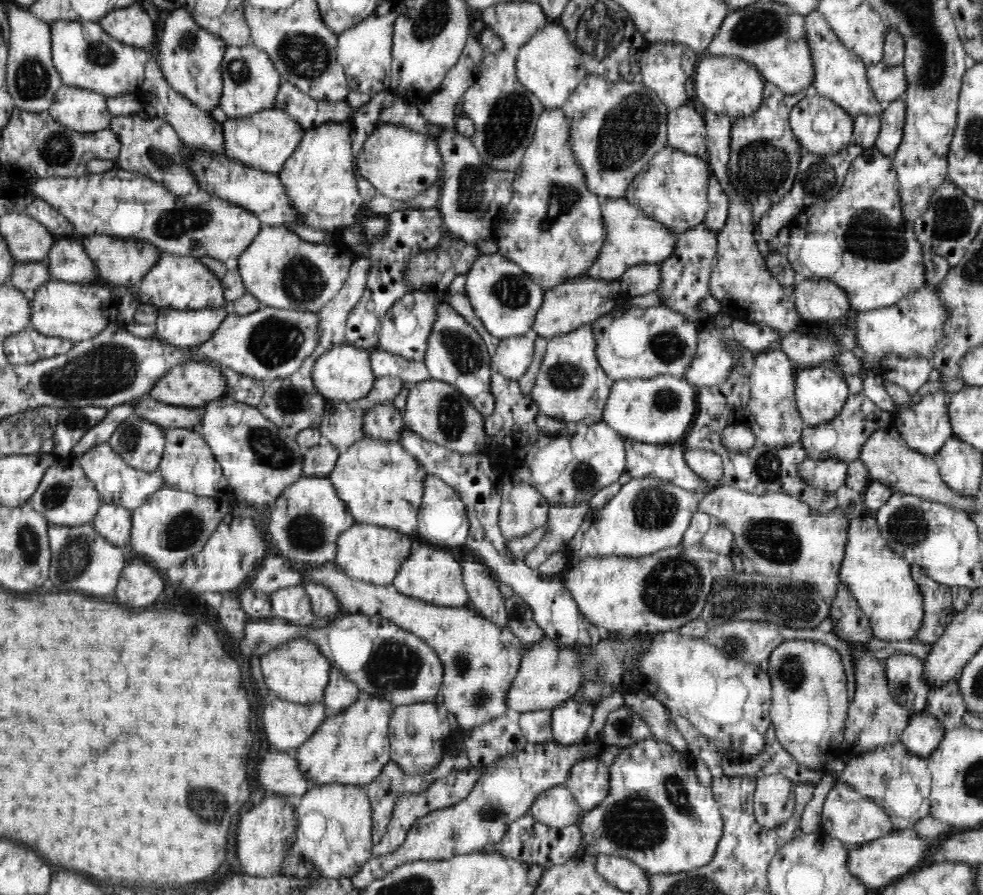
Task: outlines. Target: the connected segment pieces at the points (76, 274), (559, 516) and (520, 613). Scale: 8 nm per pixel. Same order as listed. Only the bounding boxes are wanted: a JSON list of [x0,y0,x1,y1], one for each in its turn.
[[45,237,96,283],[525,503,591,569],[505,593,547,648]]

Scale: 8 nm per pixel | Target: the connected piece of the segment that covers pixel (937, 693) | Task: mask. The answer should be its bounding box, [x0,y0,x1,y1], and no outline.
[925,678,965,730]

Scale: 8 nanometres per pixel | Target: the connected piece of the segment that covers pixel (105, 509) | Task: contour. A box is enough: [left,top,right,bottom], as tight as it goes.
[92,502,132,547]

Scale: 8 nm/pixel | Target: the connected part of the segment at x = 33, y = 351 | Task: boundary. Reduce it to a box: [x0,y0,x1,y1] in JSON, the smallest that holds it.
[2,328,74,365]

